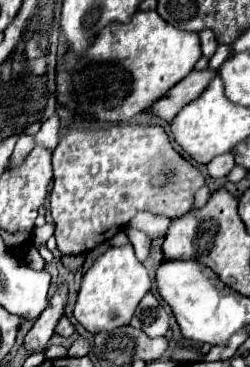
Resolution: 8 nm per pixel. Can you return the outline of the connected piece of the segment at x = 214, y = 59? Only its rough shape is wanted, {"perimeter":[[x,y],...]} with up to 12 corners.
{"perimeter":[[218,45],[210,57],[210,69],[220,65],[230,57],[232,47]]}

